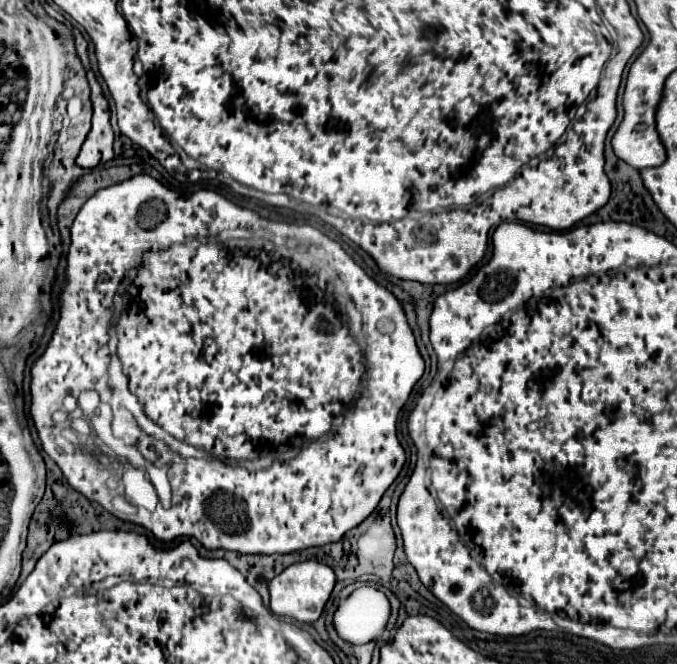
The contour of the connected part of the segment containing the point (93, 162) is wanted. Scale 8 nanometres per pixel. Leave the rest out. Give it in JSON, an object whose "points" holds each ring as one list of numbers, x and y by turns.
{"points":[[89,65,87,71,93,101,93,127,81,147,81,153,77,155,77,165,91,169,113,159,113,129,109,123,109,103,101,91,101,85,97,83,95,73]]}

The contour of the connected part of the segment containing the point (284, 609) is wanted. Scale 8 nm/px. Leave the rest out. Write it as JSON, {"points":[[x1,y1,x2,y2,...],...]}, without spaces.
{"points":[[303,561,303,563,293,563,287,567,283,573,279,573,273,581,269,581,269,593,271,593,271,611,275,615,291,617,301,623,315,623,323,607,335,587,335,573,331,567,317,563,317,561]]}

